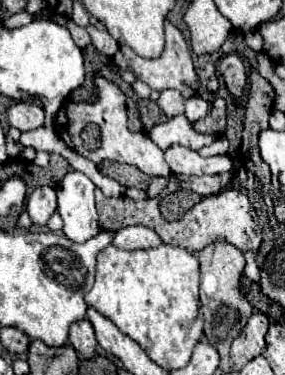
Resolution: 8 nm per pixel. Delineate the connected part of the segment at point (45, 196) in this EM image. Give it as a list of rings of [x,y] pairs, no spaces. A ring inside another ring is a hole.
[[[37,187],[27,199],[27,213],[35,225],[45,225],[47,219],[57,211],[57,195],[53,187]]]

